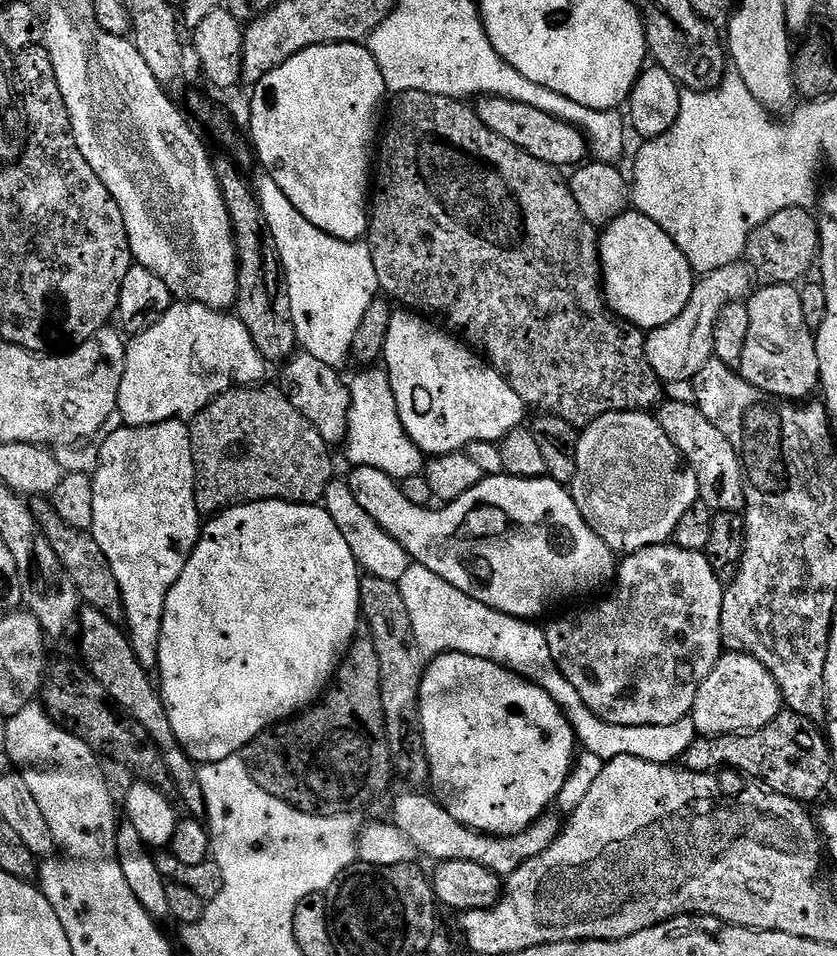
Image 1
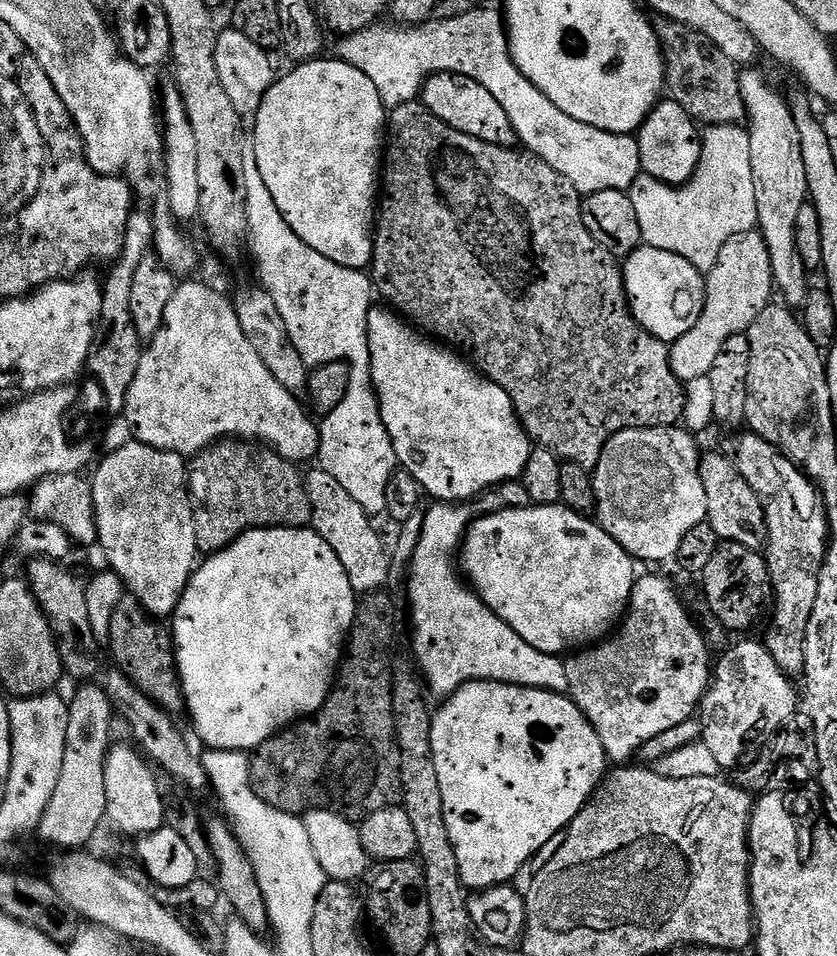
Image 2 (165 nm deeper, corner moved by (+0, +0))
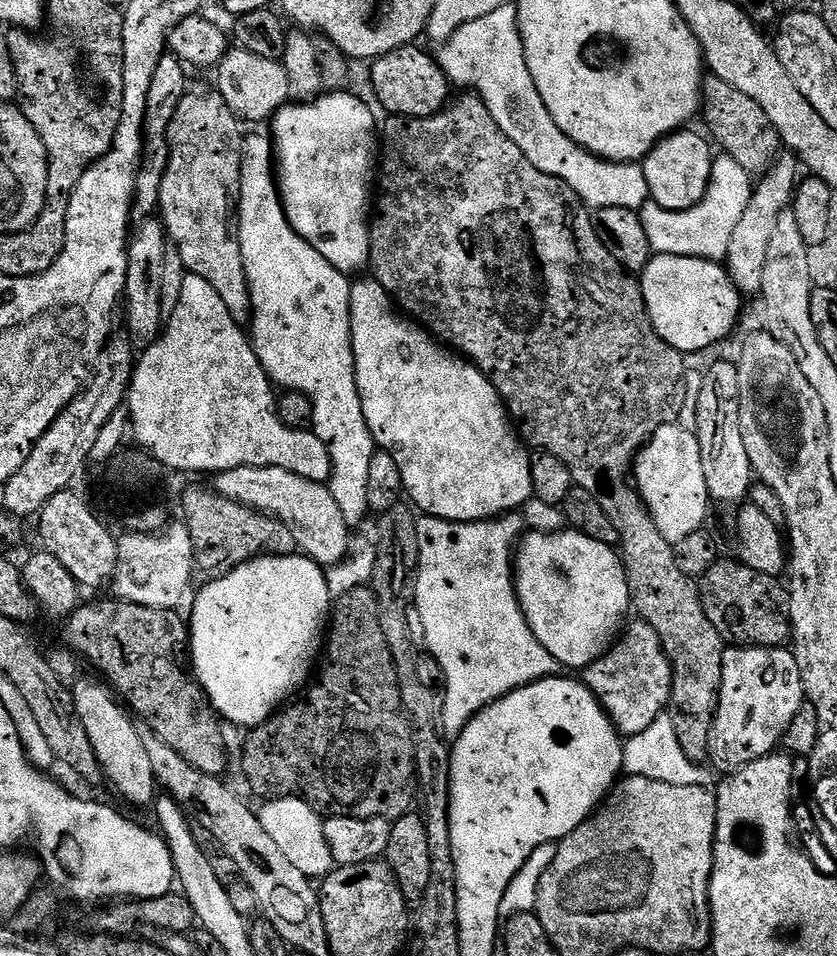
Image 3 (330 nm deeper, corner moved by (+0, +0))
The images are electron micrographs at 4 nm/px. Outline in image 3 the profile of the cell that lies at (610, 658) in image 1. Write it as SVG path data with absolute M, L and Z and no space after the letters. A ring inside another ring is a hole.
M645 620L633 621L629 628L627 625L623 629L616 643L582 672L582 683L594 693L624 738L646 730L669 707L672 699L672 664L664 653L659 634Z

